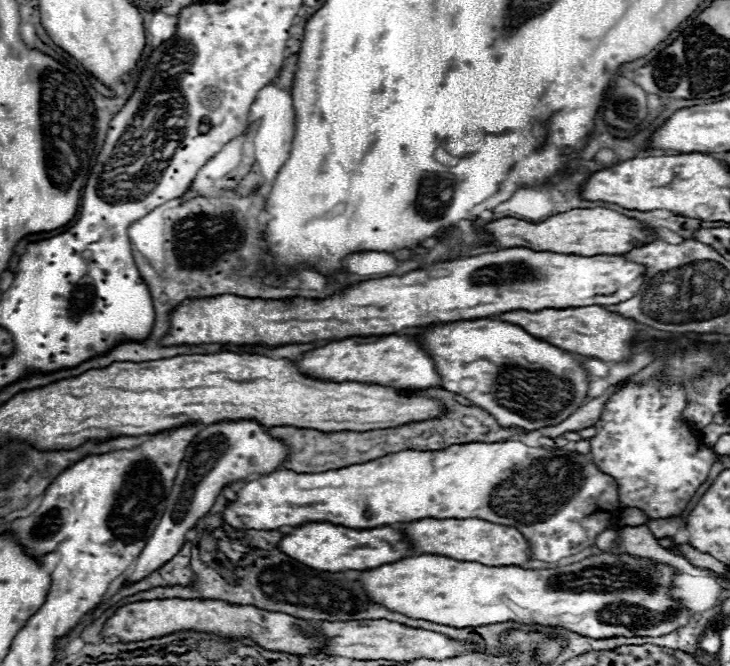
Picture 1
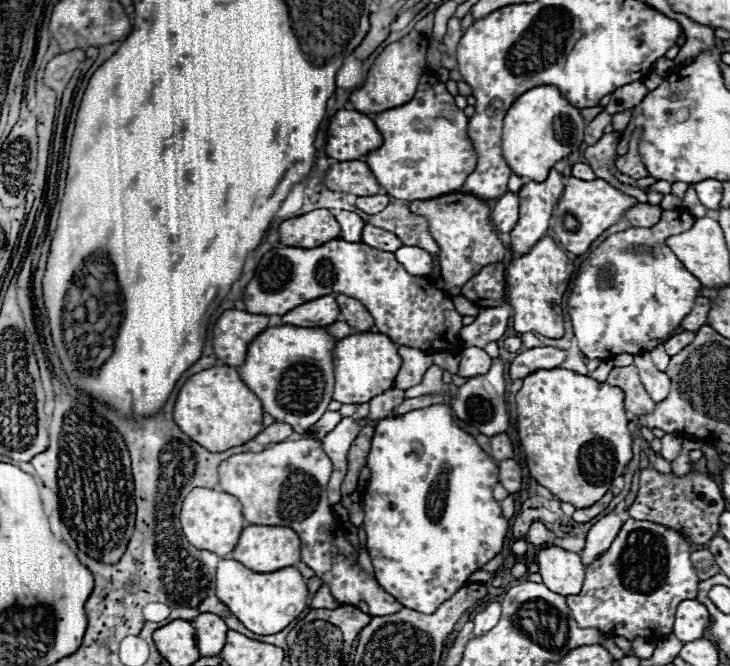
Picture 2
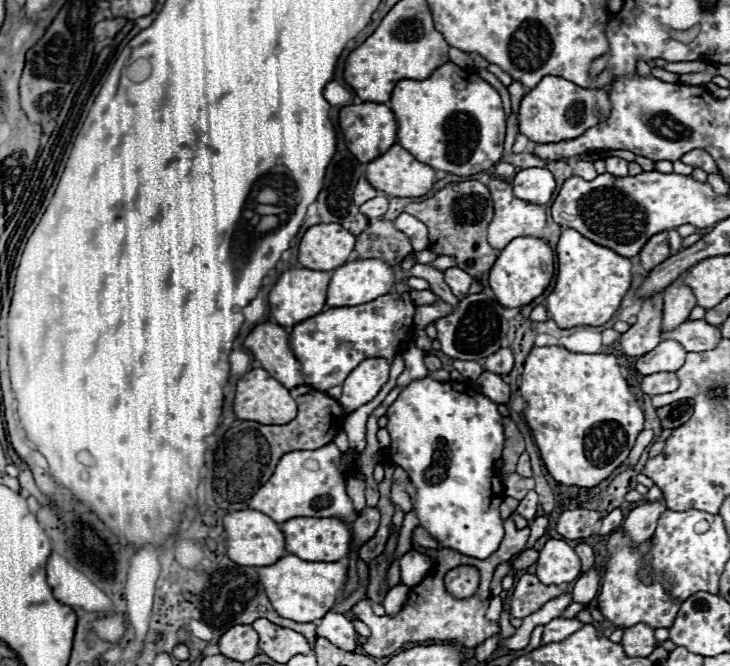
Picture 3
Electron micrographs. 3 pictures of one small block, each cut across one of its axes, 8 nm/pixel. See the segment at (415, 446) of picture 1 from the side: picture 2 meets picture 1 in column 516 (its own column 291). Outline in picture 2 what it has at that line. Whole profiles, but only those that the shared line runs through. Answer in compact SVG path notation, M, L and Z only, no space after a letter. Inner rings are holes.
M274 422L274 424L270 424L268 428L264 428L254 440L256 442L260 442L260 444L276 444L276 442L282 442L282 440L286 440L286 438L290 438L290 434L292 434L294 430L290 428L290 426L286 426L286 424L282 424L282 422Z

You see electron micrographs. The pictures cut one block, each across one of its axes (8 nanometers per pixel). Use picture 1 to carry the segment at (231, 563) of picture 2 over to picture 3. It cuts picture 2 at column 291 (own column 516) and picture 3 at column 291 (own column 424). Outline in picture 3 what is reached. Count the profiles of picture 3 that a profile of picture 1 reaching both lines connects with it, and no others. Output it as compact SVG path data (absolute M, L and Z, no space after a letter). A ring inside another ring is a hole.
M288 554L276 564L260 568L258 576L268 600L282 618L294 622L314 622L334 606L336 596L346 582L346 566L342 562L306 562Z

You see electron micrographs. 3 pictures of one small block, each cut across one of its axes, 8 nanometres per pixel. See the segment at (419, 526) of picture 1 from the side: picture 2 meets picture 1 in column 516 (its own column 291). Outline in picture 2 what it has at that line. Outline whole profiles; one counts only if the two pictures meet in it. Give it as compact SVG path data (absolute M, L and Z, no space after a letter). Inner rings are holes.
M250 524L228 558L260 574L274 572L300 562L300 538L290 528Z

